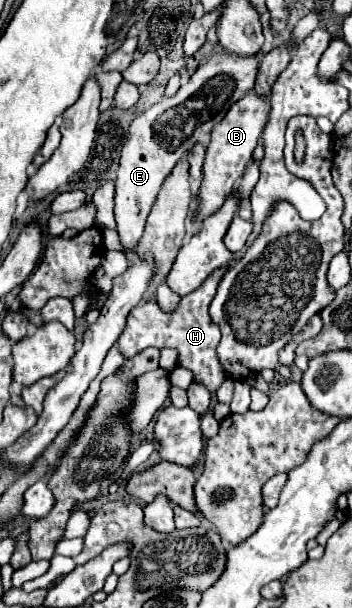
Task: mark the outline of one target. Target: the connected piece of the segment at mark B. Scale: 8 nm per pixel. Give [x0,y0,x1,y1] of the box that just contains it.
[197,92,271,222]

